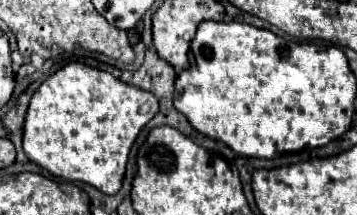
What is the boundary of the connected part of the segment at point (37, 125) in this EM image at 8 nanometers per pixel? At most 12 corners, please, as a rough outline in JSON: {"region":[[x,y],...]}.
{"region":[[70,61],[32,95],[24,153],[114,195],[156,95]]}

